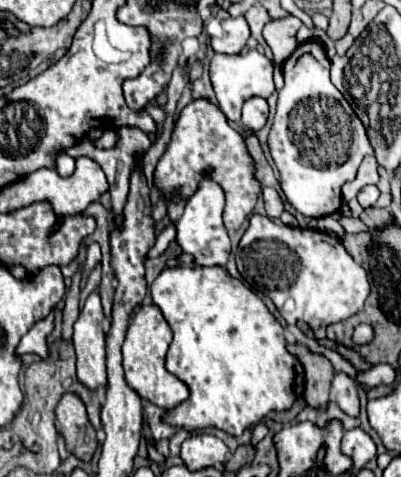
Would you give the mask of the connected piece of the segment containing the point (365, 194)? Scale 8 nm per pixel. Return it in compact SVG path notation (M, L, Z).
M365 185L365 187L361 187L359 193L357 193L357 201L359 201L359 205L361 205L363 209L375 205L377 197L379 197L379 189L377 189L375 185Z

